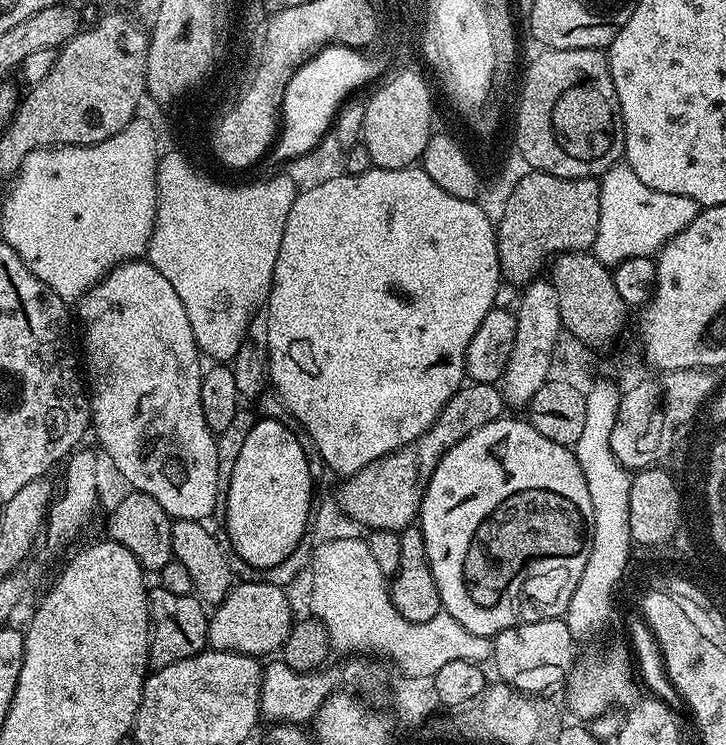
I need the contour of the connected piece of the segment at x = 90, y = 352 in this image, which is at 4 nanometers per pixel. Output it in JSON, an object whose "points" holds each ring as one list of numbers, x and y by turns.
{"points":[[137,258,123,264,117,264,108,275,101,278,99,284,95,284,85,296,80,297,78,307,80,307,80,324,84,327,84,360,82,356,82,364,83,367,84,364,88,367,86,380,90,385,91,431,93,433,96,431,96,436,100,439,105,454,112,459,113,466,120,471,120,476,128,483,129,489,150,494,150,498,154,498,154,502,158,502,158,506,162,506,162,510,166,510,166,514,173,520,207,521,209,519,207,516,215,508,217,511,218,500,216,504,216,499,218,499,218,493,214,487,213,457,211,455,196,456,195,438,184,436,184,340,186,344,186,321,182,298,178,298,174,286,170,286,170,282,166,282,166,278,162,278,162,274,158,274,158,270,154,270,154,266,148,263,147,259]]}

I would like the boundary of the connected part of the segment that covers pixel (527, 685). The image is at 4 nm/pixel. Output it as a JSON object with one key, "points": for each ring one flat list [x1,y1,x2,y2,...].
{"points":[[563,619,543,620,533,624,519,624,499,632,492,642,491,663,496,664,496,672,503,683,520,692,548,694,551,688,565,683,578,659,577,645]]}

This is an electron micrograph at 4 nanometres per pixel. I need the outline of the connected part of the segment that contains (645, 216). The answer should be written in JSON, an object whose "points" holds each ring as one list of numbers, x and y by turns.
{"points":[[621,162,607,168,600,182,600,221,598,235,594,245,594,255,607,266,621,264,626,258,639,256,655,257,702,210,694,198,682,194,666,194,654,190,634,174,627,162]]}

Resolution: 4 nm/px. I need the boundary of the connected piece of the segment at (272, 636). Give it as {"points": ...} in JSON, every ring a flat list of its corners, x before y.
{"points":[[248,580,245,584,233,586,224,601,211,609,208,643,220,652,239,652,257,658,271,657,283,649,293,623,294,613,283,587]]}

